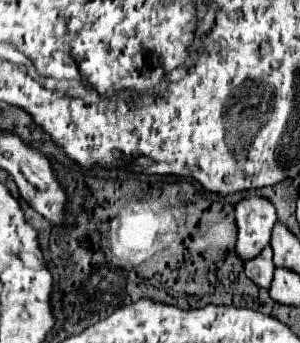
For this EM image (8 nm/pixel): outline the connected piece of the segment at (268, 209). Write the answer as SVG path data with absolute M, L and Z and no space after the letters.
M264 196L244 198L236 204L236 224L240 230L236 252L242 260L260 254L260 250L270 244L270 230L274 222L276 208Z

